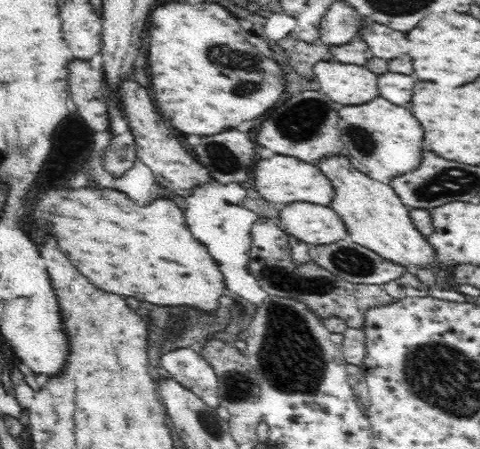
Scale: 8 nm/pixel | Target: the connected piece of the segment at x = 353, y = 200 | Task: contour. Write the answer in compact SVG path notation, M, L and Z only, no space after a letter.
M329 156L315 164L326 179L332 183L333 197L329 207L340 217L346 227L348 238L384 259L415 272L419 268L434 265L434 249L430 248L425 236L419 234L409 215L409 210L401 203L400 197L389 184L373 180L359 170L345 156Z

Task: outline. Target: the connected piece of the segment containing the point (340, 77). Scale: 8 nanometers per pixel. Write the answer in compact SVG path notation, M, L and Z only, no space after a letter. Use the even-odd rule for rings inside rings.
M316 61L313 74L319 91L340 105L357 105L380 97L377 74L361 65L342 61Z

